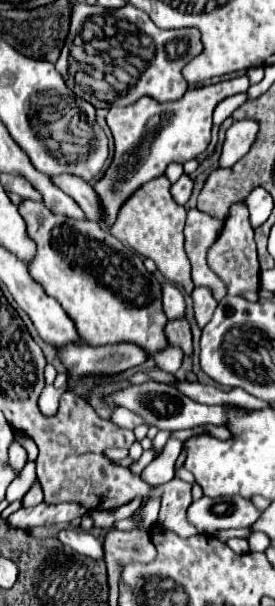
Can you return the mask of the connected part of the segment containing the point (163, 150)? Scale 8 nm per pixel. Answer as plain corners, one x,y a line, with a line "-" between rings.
243,75
215,85
193,87
181,99
169,103
159,103
151,97
143,97
127,107
111,107
107,115
107,125
115,139
115,157
103,179
95,183
95,191
99,193
105,207
103,221
107,225
113,225
121,203
143,183
163,175
165,167
171,161
185,163
201,155
211,141
211,115
217,103
247,89
249,79

